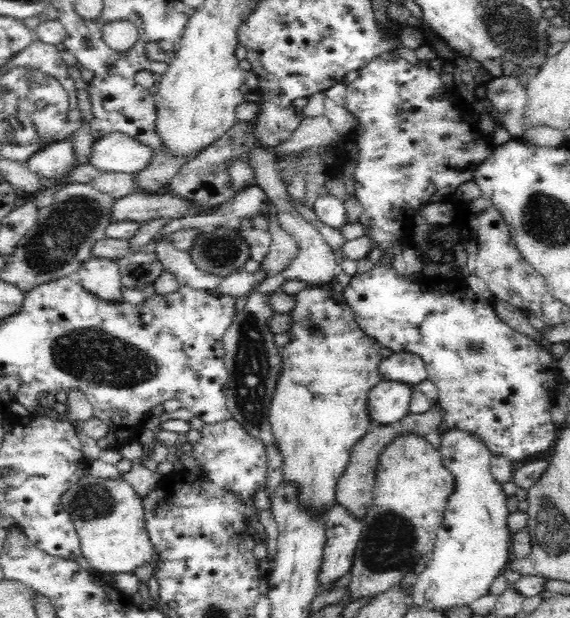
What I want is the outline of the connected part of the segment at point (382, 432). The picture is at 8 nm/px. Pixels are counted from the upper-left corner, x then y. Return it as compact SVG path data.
M383 425L374 426L369 433L366 433L351 450L351 457L344 470L344 473L338 479L336 485L336 503L345 507L350 511L350 514L357 519L363 521L366 513L374 499L376 467L378 459L384 452L384 449L392 444L401 434L398 426Z

